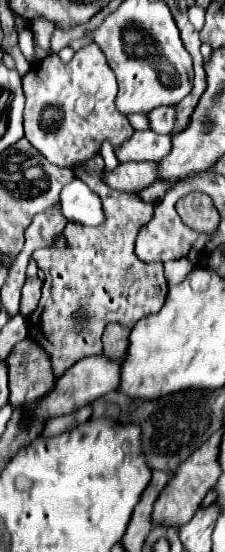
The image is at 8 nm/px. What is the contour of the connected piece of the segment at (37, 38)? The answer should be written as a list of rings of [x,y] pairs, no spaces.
[[[36,18],[30,23],[30,29],[33,33],[35,45],[45,49],[48,55],[50,55],[50,41],[51,35],[55,31],[55,25],[51,21],[47,21],[47,19]]]

